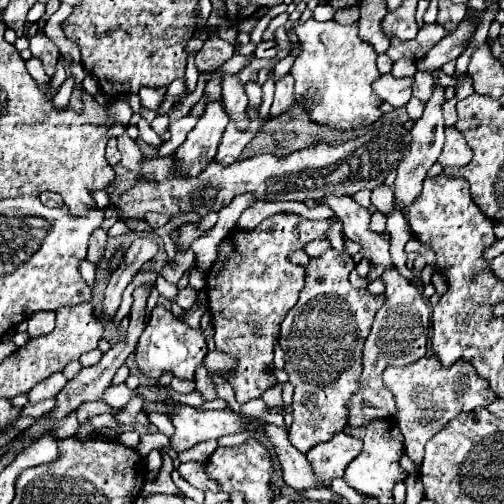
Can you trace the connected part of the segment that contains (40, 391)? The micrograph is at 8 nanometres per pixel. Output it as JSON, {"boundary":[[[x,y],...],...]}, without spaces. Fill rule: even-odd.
{"boundary":[[[57,372],[35,385],[28,393],[28,403],[37,403],[54,398],[67,384],[68,380],[62,372]]]}

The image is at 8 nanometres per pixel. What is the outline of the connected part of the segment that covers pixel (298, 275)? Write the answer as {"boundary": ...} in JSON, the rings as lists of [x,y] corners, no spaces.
{"boundary":[[[273,214],[265,218],[253,232],[233,230],[229,238],[225,238],[219,246],[219,258],[209,270],[207,276],[207,298],[209,298],[209,312],[213,314],[215,326],[215,348],[221,352],[231,352],[239,360],[239,368],[235,376],[227,376],[229,384],[235,388],[235,398],[239,402],[249,402],[253,398],[261,398],[261,394],[273,386],[277,386],[277,378],[273,374],[273,346],[279,338],[279,326],[287,312],[297,304],[299,292],[305,286],[305,268],[291,264],[287,254],[291,250],[301,250],[315,238],[325,238],[331,220],[313,222],[297,214]]]}

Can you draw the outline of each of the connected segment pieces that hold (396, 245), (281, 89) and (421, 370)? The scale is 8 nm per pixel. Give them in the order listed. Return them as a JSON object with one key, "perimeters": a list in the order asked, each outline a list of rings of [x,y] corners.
{"perimeters":[[[[393,207],[393,212],[386,217],[386,229],[390,233],[390,254],[399,273],[412,281],[415,272],[406,266],[407,254],[404,250],[405,244],[412,238],[411,228],[403,214]]],[[[287,74],[275,84],[275,100],[271,106],[271,116],[277,118],[287,110],[291,110],[291,106],[293,106],[293,80],[291,74]]],[[[425,356],[423,360],[417,360],[417,364],[407,364],[403,368],[387,366],[383,372],[383,384],[395,398],[395,420],[405,436],[405,454],[415,464],[421,464],[425,444],[441,432],[451,418],[465,410],[487,408],[497,398],[489,382],[481,378],[471,364],[459,360],[453,366],[443,366],[435,356]]]]}

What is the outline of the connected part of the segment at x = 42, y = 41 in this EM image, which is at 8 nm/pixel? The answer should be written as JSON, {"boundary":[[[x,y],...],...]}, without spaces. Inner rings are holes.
{"boundary":[[[37,34],[31,38],[31,46],[29,46],[31,54],[35,58],[39,58],[43,62],[43,68],[49,76],[55,74],[55,66],[57,66],[57,60],[59,60],[59,48],[53,44],[51,38],[47,38],[45,34]]]}

